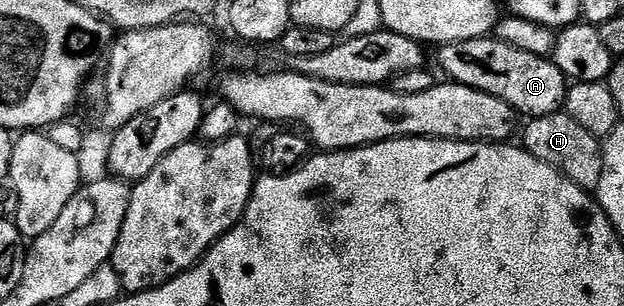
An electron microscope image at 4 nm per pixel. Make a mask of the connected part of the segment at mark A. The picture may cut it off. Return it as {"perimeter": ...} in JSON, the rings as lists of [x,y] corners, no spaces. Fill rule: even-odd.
{"perimeter":[[[495,36],[446,42],[438,45],[436,50],[437,62],[448,81],[487,92],[506,102],[518,115],[538,118],[556,114],[565,105],[565,73],[549,58],[531,56],[531,52],[523,52],[523,48],[503,44]]]}

